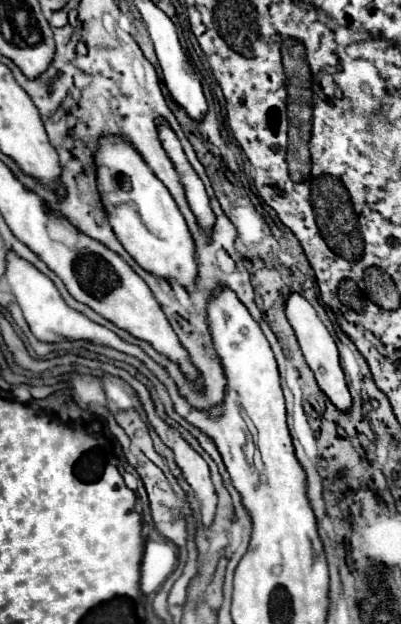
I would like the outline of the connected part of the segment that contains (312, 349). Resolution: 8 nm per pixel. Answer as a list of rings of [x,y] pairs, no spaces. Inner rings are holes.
[[[289,293],[285,297],[285,315],[297,335],[299,347],[307,359],[307,365],[311,367],[311,371],[315,373],[315,379],[319,383],[319,387],[325,391],[325,395],[333,401],[333,405],[341,411],[347,411],[351,407],[351,395],[347,391],[347,383],[339,365],[339,353],[337,353],[337,345],[331,337],[331,333],[327,331],[327,327],[321,323],[321,319],[317,317],[315,309],[311,307],[311,303],[301,295],[301,293]]]

